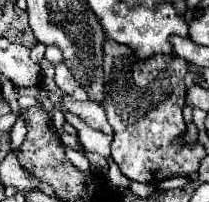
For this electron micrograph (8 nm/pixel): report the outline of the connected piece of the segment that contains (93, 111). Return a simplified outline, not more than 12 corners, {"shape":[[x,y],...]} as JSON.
{"shape":[[62,97],[68,111],[86,125],[114,137],[100,103]]}

